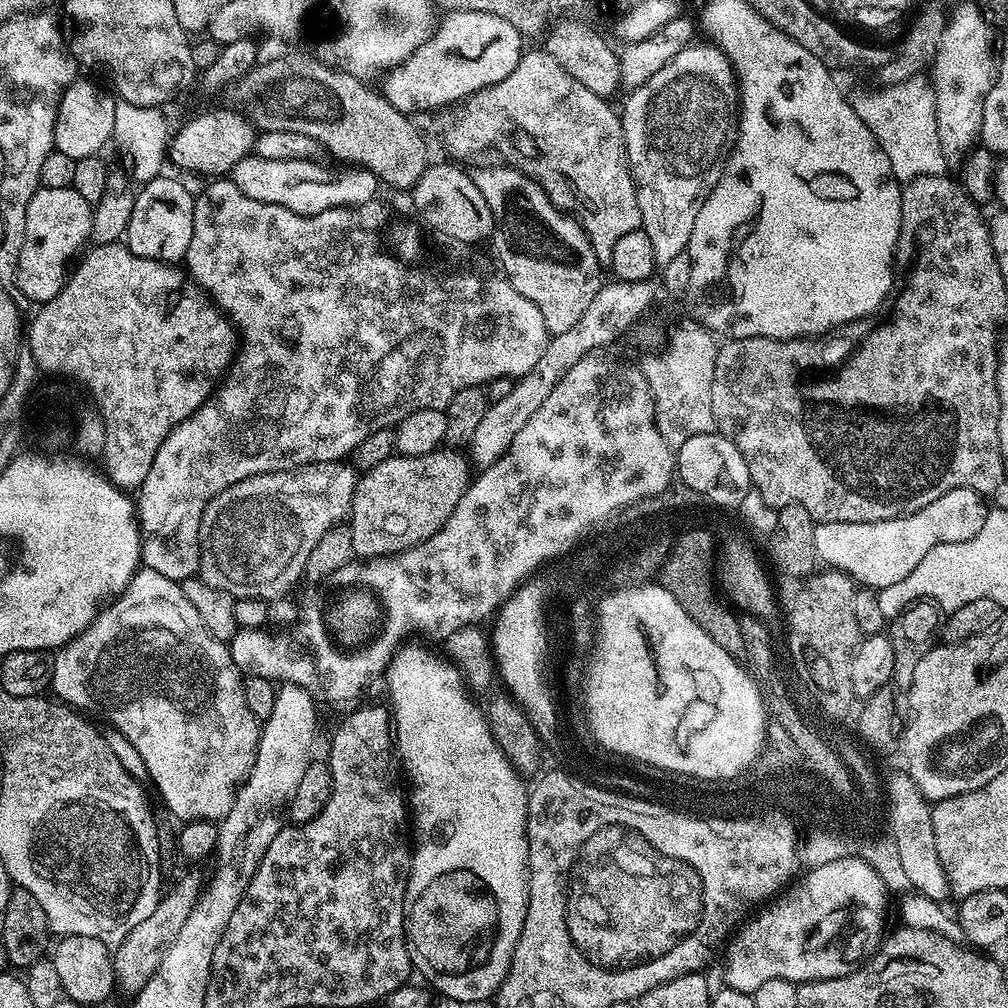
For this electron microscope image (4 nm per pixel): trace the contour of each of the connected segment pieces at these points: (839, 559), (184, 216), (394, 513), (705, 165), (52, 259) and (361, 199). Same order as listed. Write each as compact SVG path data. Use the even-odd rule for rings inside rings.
M955 488L942 498L934 498L930 506L922 506L922 510L914 510L905 516L890 518L882 522L826 522L817 523L814 530L814 550L816 551L817 561L821 565L827 566L832 570L843 570L856 581L857 585L879 590L886 586L894 586L894 582L902 582L930 550L939 544L953 544L954 542L966 542L982 530L982 522L986 522L986 514L989 505L984 504L985 497L979 492L969 488Z
M161 174L145 183L135 193L134 210L130 214L130 222L126 229L126 247L134 254L151 260L162 260L165 262L180 262L185 259L190 250L190 237L194 235L194 206L196 201L193 193L188 193L188 188L180 180L168 174Z
M441 446L430 454L421 456L402 456L395 454L385 461L367 469L356 483L356 494L352 499L350 513L350 531L352 534L352 551L361 561L367 562L377 558L396 556L400 552L424 544L454 514L454 508L468 489L474 472L468 469L470 460L463 452L455 452L449 446Z
M691 44L673 57L650 82L642 82L642 86L631 89L627 93L628 101L622 107L622 119L624 122L624 137L626 138L626 154L628 165L632 171L632 181L636 184L636 197L638 198L638 210L642 208L696 208L702 210L702 202L718 186L722 178L725 166L728 165L728 158L736 147L736 134L740 131L740 86L736 76L736 70L732 67L731 61L726 58L725 51L714 44Z
M41 186L30 199L16 282L18 289L31 300L33 305L47 304L64 289L64 281L70 275L70 265L85 251L86 245L93 239L93 215L93 205L88 204L86 198L82 198L82 194L78 194L78 190L72 187Z
M249 154L233 166L230 178L250 198L286 206L286 210L294 210L303 216L313 216L331 208L347 208L349 204L365 204L378 196L378 179L367 168L348 166L348 176L340 176L340 180L312 180L308 160L270 162L270 158Z

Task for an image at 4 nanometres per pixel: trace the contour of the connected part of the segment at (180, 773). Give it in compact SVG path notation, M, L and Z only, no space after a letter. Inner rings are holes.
M141 567L132 577L132 581L123 594L97 612L96 617L92 619L92 624L86 626L86 630L82 634L78 634L72 641L59 649L55 653L55 657L54 674L50 685L51 691L53 693L56 691L54 693L55 699L81 714L88 714L88 711L92 711L93 717L101 716L107 727L124 734L127 741L138 750L143 761L146 762L151 783L156 784L165 806L177 816L177 821L211 820L219 822L224 819L226 814L230 814L236 801L236 791L244 785L254 766L262 724L256 719L246 702L244 680L232 657L231 647L225 641L214 638L214 634L210 634L210 630L206 630L206 622L202 622L198 610L194 610L193 603L186 598L183 587L177 581L158 574L158 570Z

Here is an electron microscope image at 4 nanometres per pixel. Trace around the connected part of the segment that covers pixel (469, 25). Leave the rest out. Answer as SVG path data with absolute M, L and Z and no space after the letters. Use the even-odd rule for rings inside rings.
M449 12L443 18L432 38L425 39L419 50L387 77L387 100L400 112L415 114L455 106L478 90L502 82L518 66L518 50L526 50L526 42L518 42L520 32L506 18L481 12ZM486 46L488 52L482 52Z

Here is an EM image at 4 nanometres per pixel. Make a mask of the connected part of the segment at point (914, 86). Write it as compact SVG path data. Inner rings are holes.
M913 78L901 84L883 87L869 96L854 100L858 118L866 122L870 134L876 136L882 154L890 158L890 170L896 179L907 182L923 176L943 176L949 171L948 160L944 157L945 141L938 138L938 118L936 117L936 93L927 79Z

